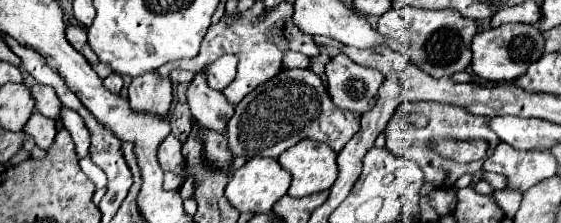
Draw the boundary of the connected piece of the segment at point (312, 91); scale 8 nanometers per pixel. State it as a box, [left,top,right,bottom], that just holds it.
[227,69,359,159]

